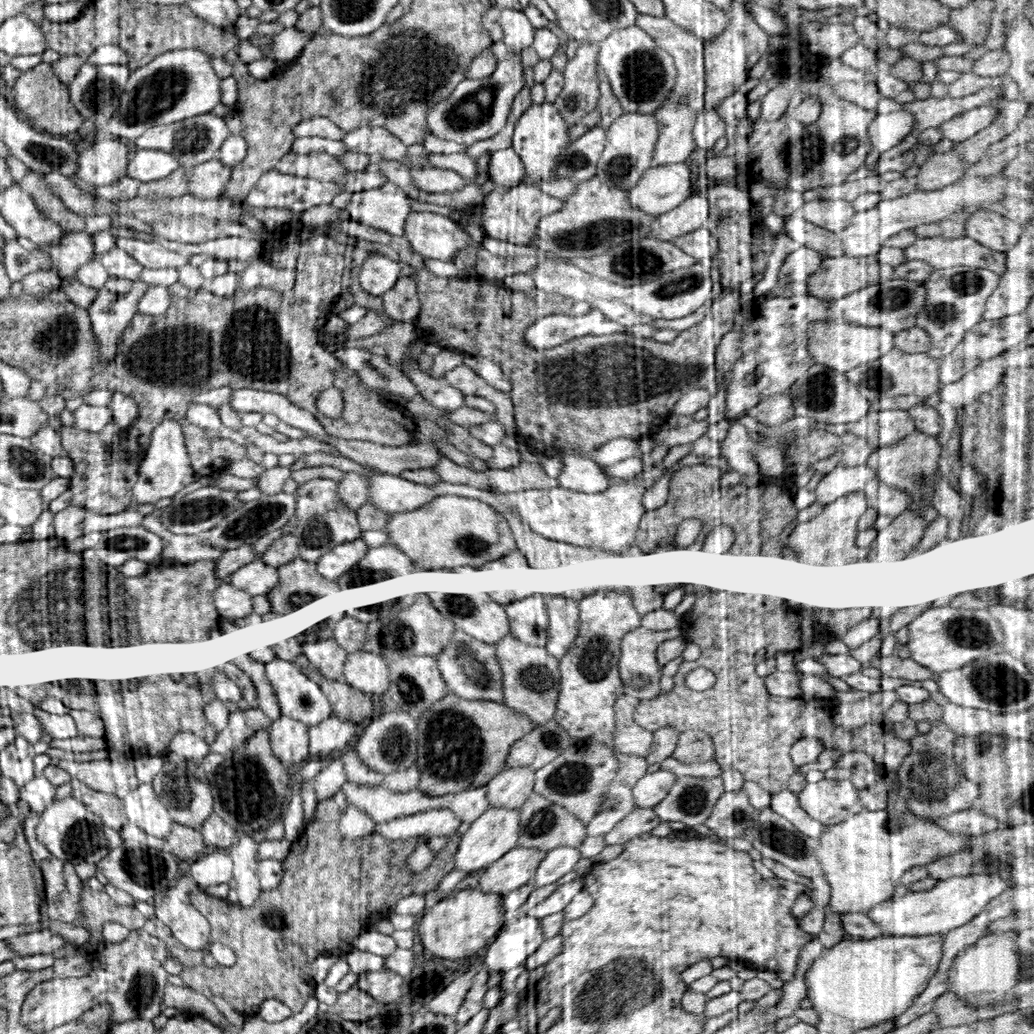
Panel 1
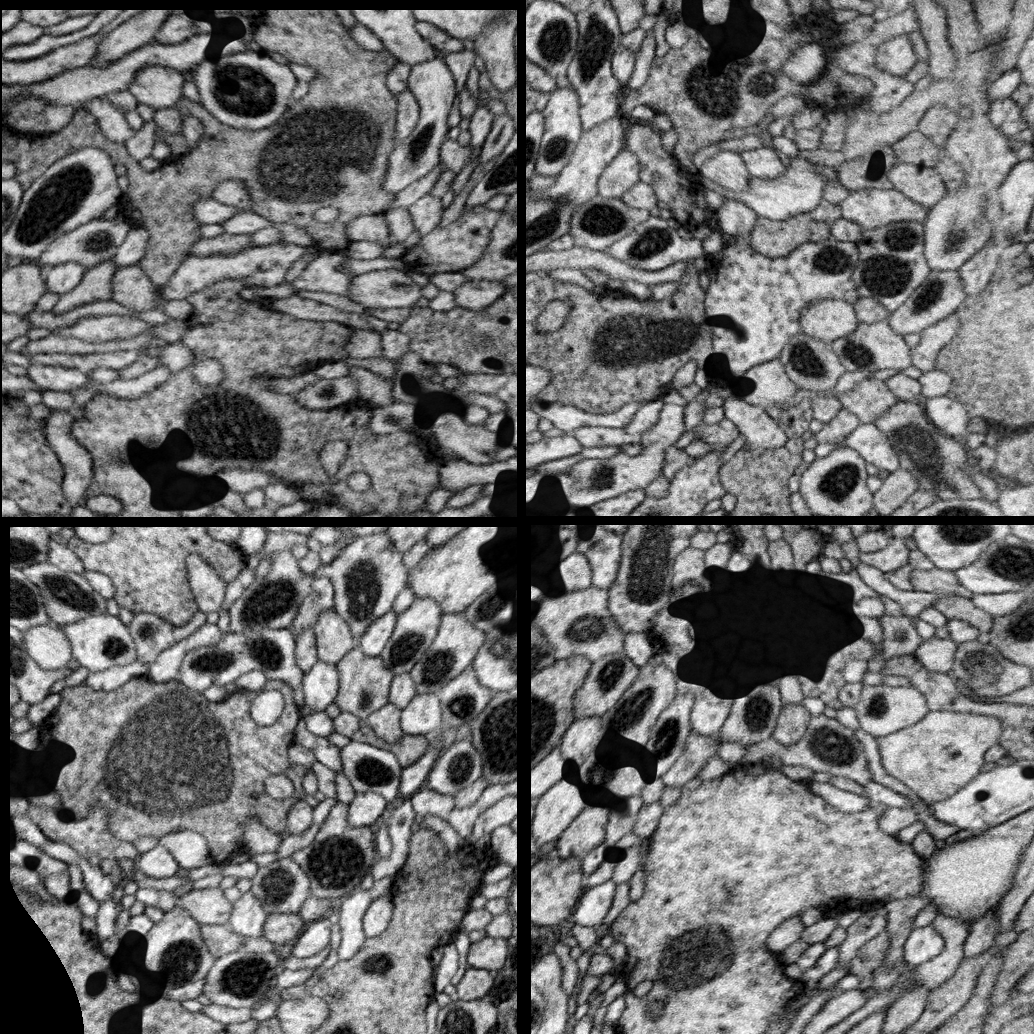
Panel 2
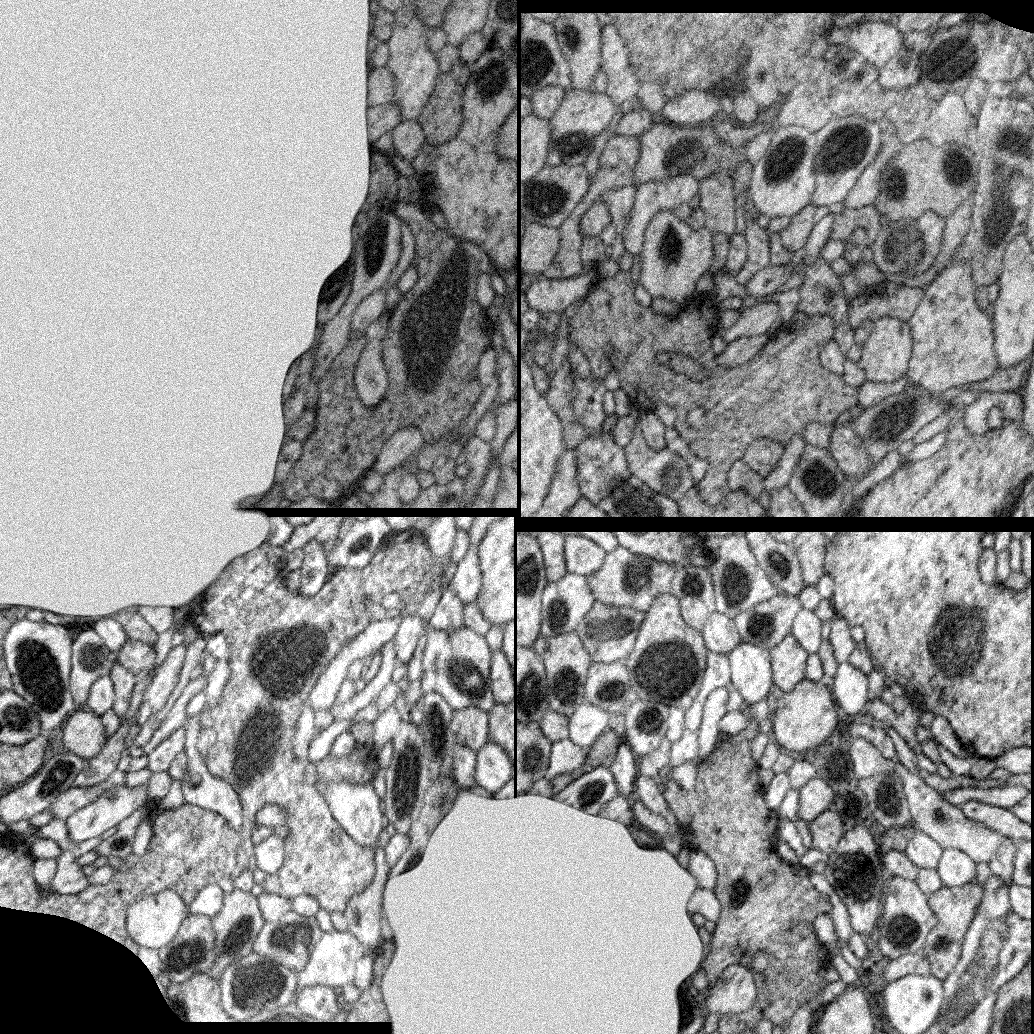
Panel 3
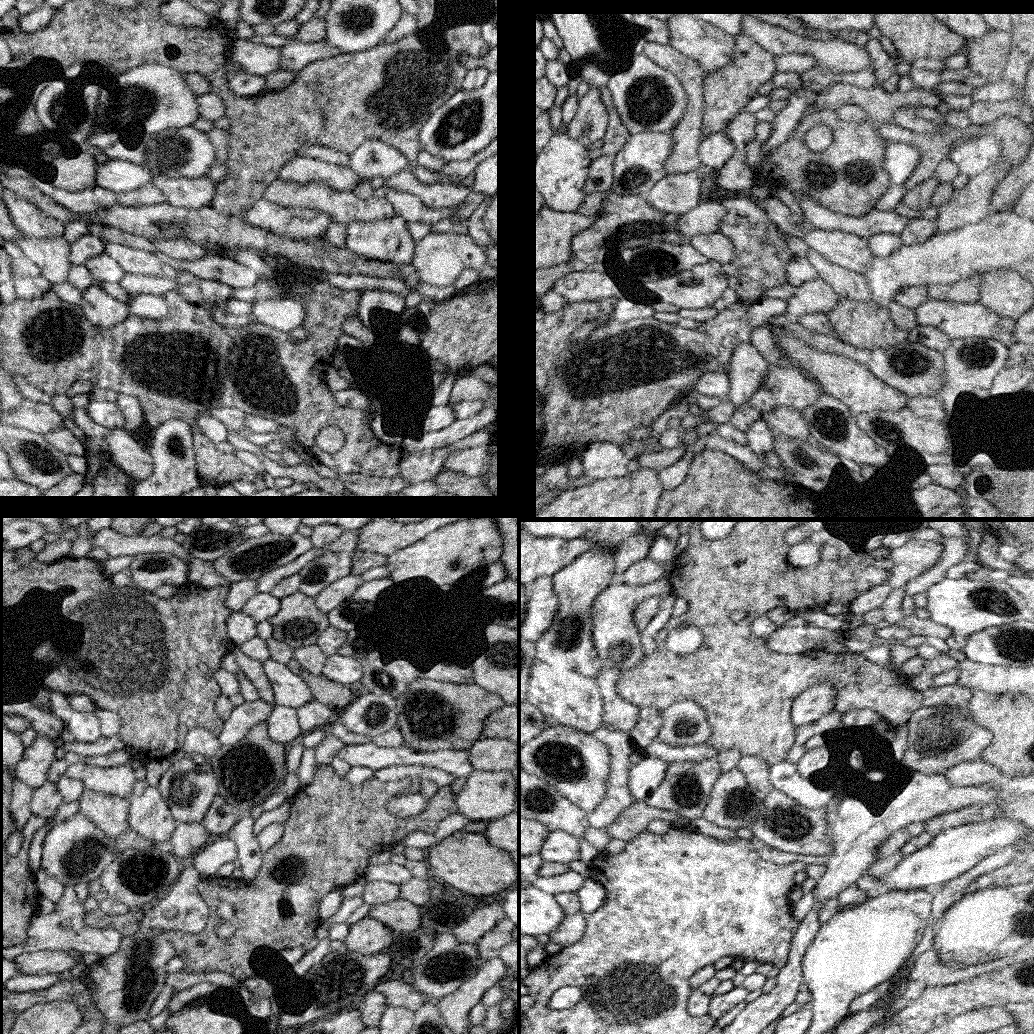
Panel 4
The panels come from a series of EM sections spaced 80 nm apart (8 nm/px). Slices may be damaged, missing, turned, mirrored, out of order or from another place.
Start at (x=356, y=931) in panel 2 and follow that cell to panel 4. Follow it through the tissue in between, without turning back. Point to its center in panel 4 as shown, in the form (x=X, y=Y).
(x=251, y=856)

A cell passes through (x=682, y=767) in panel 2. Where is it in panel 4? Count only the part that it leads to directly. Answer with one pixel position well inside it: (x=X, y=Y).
(x=635, y=820)

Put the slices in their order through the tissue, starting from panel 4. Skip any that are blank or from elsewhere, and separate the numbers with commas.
4, 1, 3, 2

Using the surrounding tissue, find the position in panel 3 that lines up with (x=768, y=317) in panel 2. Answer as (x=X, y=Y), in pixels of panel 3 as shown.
(x=493, y=179)

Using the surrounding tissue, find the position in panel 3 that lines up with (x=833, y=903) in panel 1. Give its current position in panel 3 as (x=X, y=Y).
(x=984, y=389)

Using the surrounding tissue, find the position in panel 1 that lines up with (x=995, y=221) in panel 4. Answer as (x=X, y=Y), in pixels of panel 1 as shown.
(x=981, y=176)

